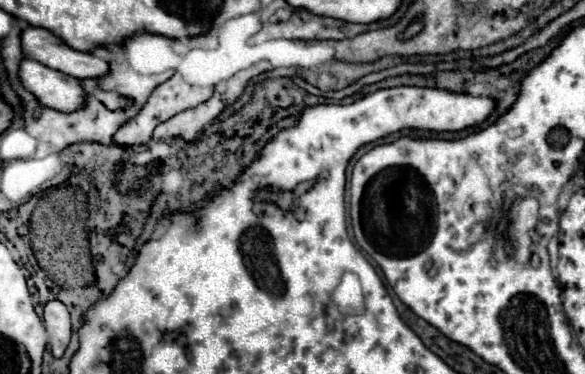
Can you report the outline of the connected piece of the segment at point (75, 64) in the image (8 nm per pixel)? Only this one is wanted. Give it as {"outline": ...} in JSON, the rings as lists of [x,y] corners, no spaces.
{"outline":[[[28,26],[26,30],[22,30],[20,40],[22,40],[22,52],[26,58],[38,60],[48,68],[60,70],[78,80],[100,78],[108,72],[106,60],[92,56],[90,52],[72,50],[60,38],[56,38],[52,32],[44,28]]]}

